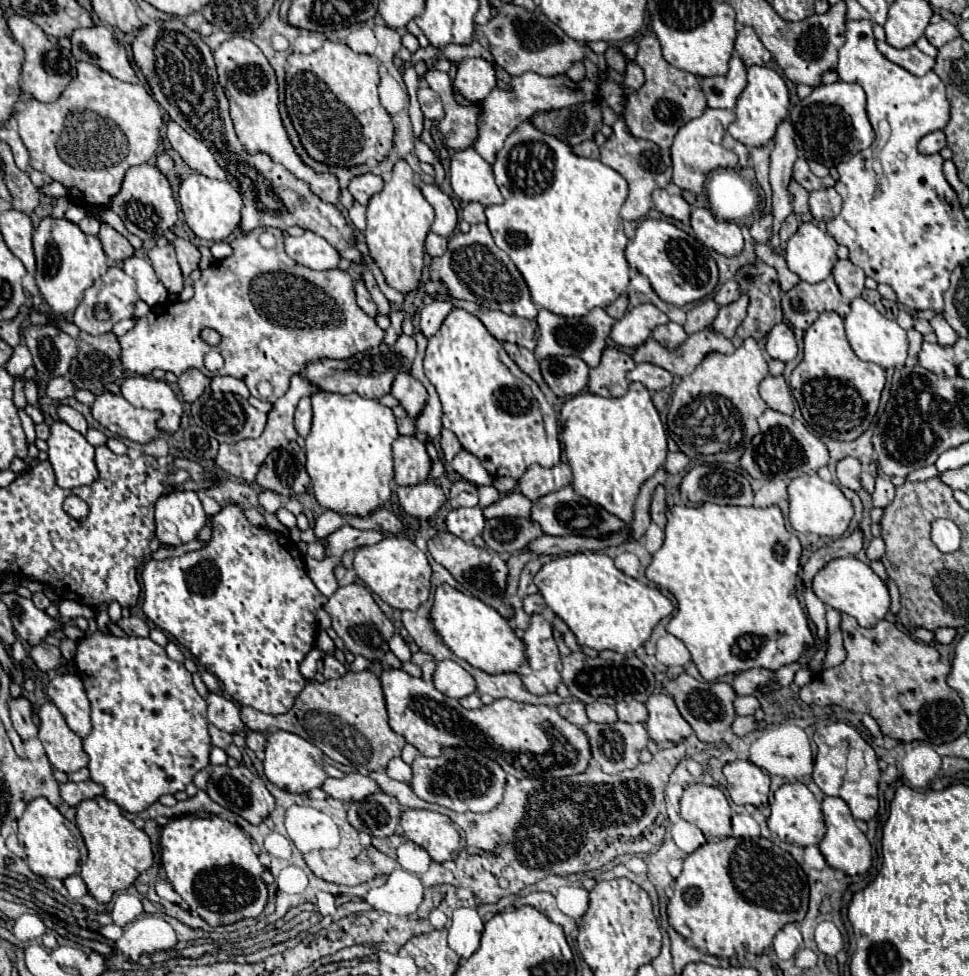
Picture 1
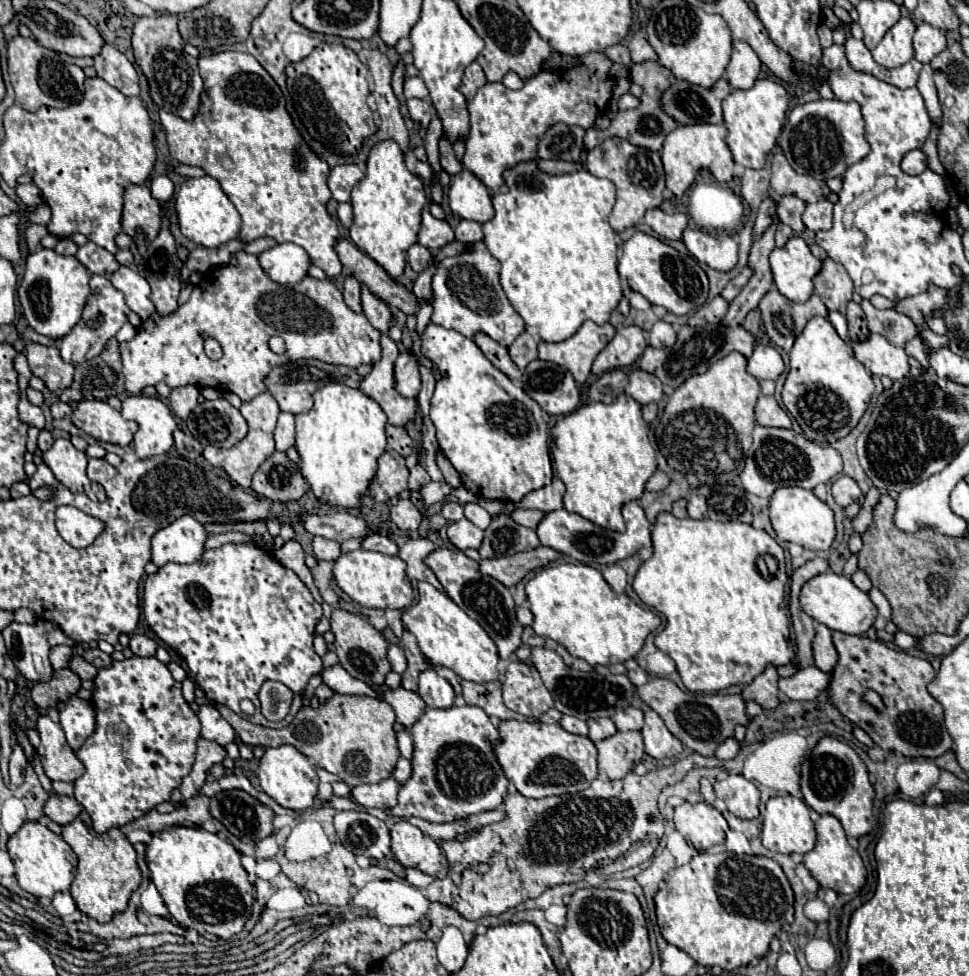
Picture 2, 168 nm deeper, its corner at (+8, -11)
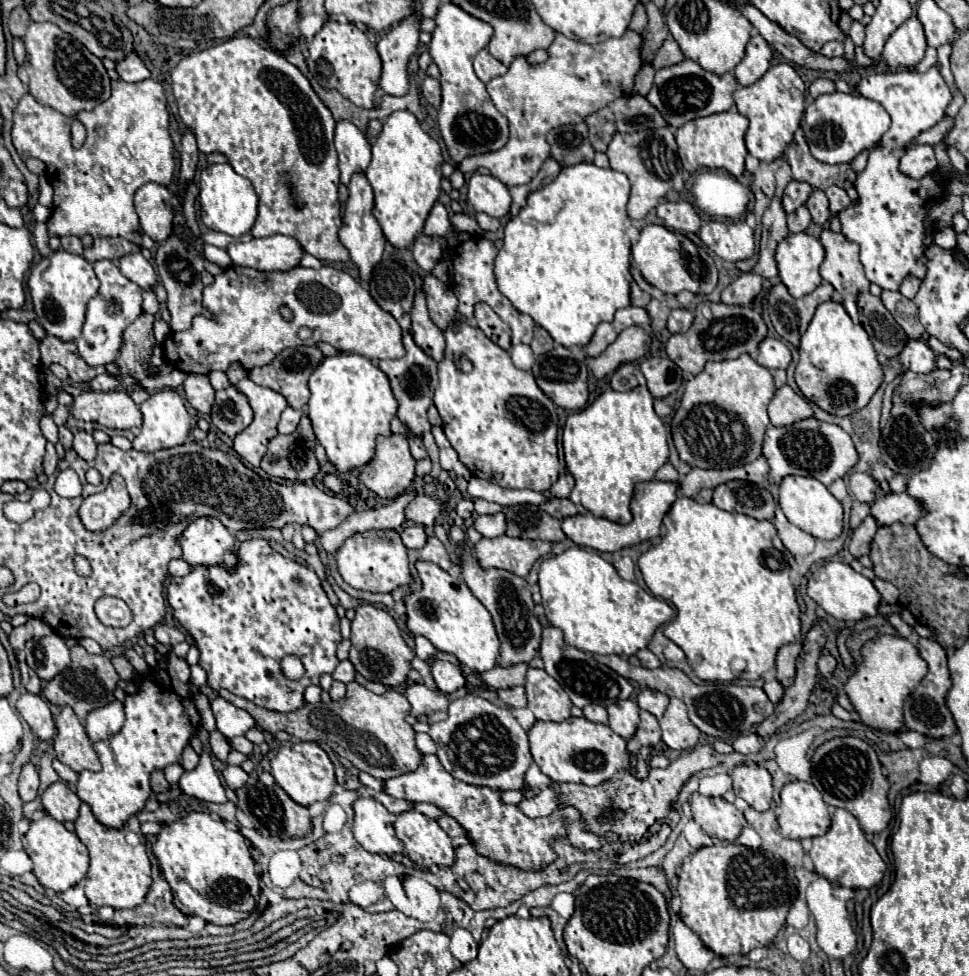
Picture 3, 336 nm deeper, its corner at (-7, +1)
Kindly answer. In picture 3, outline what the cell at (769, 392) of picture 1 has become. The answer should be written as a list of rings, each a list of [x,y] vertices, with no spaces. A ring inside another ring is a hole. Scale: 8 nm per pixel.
[[[790,386],[780,388],[768,406],[770,424],[776,428],[790,426],[804,418],[812,418],[812,414],[814,412],[810,408],[810,402],[804,396],[796,394]]]

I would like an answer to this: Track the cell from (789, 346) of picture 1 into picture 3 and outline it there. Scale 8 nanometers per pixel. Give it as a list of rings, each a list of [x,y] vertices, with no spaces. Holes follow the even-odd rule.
[[[764,338],[758,346],[758,358],[756,362],[764,368],[788,368],[792,356],[790,350],[784,342],[776,340],[776,338]]]

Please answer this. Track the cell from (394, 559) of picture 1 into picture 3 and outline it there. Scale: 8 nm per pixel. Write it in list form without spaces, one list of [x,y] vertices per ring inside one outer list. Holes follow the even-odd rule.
[[[368,530],[362,534],[354,534],[344,540],[344,544],[336,550],[334,558],[344,582],[356,590],[392,592],[394,588],[412,582],[406,546],[402,544],[400,534],[394,530]]]

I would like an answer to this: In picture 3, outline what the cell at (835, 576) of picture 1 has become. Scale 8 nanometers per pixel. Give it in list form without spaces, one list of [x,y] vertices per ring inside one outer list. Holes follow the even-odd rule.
[[[826,562],[824,566],[820,566],[818,570],[812,572],[812,576],[808,578],[808,596],[830,616],[838,618],[838,620],[862,620],[868,616],[876,616],[878,614],[878,602],[880,602],[880,594],[874,588],[874,584],[854,572],[848,564],[842,562]]]

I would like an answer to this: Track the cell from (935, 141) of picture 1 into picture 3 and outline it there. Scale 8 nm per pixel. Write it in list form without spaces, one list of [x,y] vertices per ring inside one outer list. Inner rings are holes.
[[[912,146],[900,158],[900,172],[910,178],[924,178],[936,170],[932,146]]]

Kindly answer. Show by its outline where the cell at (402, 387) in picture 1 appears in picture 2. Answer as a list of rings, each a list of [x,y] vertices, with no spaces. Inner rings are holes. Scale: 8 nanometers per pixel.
[[[401,352],[395,362],[395,390],[403,398],[417,398],[421,388],[417,358],[409,352]]]

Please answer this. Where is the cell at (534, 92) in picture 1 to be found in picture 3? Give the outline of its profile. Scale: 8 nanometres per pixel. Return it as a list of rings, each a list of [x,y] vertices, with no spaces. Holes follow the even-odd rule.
[[[626,30],[624,36],[608,38],[608,42],[598,44],[582,44],[556,34],[552,46],[546,50],[546,62],[530,64],[526,56],[516,56],[504,76],[486,84],[492,102],[510,122],[510,140],[500,152],[474,156],[468,170],[476,172],[476,168],[488,168],[490,174],[508,188],[528,184],[550,156],[546,134],[552,128],[578,124],[584,116],[606,108],[612,100],[632,94],[634,76],[642,66],[640,46],[642,36],[634,30]]]

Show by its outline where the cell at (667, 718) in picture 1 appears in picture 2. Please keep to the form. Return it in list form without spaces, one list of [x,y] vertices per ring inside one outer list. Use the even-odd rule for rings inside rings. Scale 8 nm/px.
[[[651,708],[645,710],[645,728],[641,734],[645,740],[645,752],[653,758],[673,758],[683,752],[681,740],[667,730],[661,716]]]

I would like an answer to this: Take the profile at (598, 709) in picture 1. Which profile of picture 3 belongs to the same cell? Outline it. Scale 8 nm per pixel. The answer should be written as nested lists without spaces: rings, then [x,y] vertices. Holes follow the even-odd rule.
[[[618,700],[616,704],[610,704],[606,710],[610,716],[610,720],[608,720],[610,728],[624,740],[630,740],[640,724],[638,704],[632,700]]]

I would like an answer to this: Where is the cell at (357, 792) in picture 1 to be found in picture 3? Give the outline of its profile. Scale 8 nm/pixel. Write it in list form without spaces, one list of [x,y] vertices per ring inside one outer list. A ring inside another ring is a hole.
[[[436,754],[422,758],[416,772],[396,776],[386,780],[386,792],[394,798],[404,798],[408,802],[428,802],[438,806],[446,816],[454,818],[464,830],[476,852],[494,864],[514,866],[520,870],[538,872],[556,860],[552,842],[556,838],[566,838],[574,848],[582,852],[596,852],[604,844],[614,844],[620,840],[616,832],[594,834],[582,818],[582,812],[570,804],[560,804],[550,816],[528,818],[518,804],[502,802],[502,790],[488,786],[474,786],[454,778],[438,760]]]

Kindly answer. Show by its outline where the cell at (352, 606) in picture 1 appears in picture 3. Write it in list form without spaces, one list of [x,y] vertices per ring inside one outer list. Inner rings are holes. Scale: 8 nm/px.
[[[360,604],[356,608],[356,618],[352,620],[350,642],[352,642],[352,648],[350,648],[348,660],[352,662],[356,672],[362,674],[366,680],[380,682],[380,684],[392,686],[392,688],[406,682],[414,652],[402,638],[398,624],[386,610],[382,610],[380,606],[374,606],[374,604]]]

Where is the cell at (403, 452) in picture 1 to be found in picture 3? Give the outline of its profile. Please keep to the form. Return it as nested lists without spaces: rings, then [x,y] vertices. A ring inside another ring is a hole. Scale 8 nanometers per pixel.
[[[404,434],[378,436],[376,452],[368,464],[360,468],[358,480],[380,498],[398,498],[414,480],[416,462],[408,450]]]

